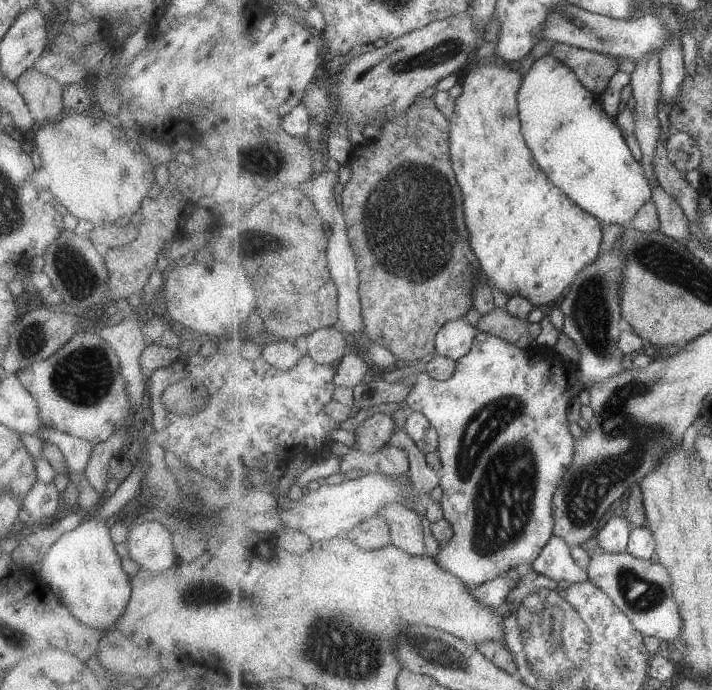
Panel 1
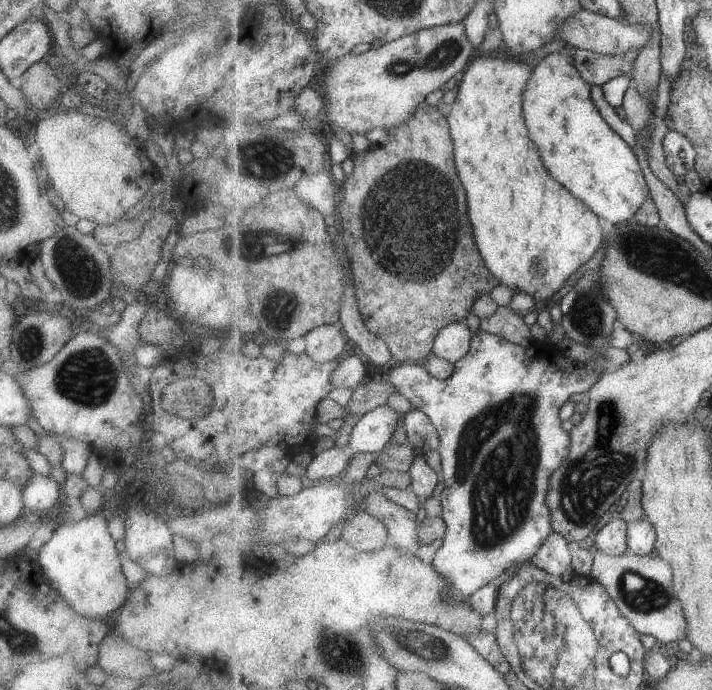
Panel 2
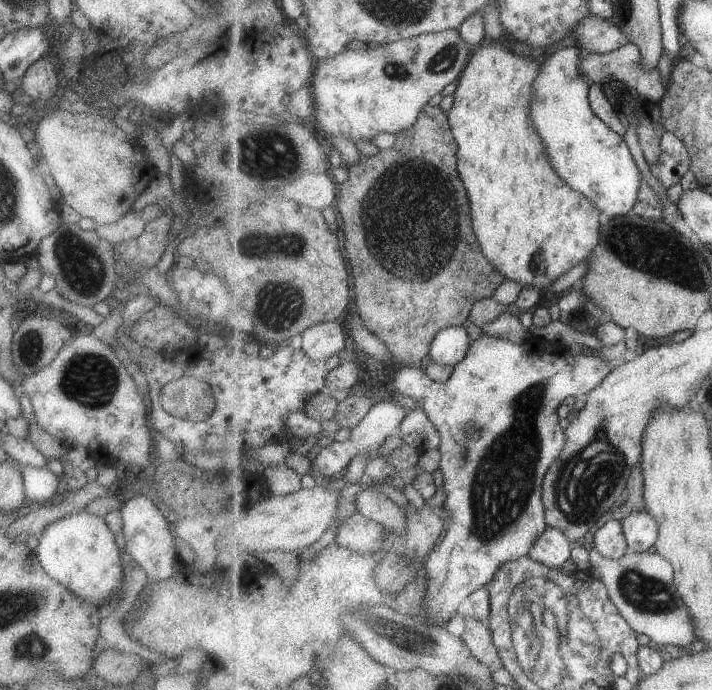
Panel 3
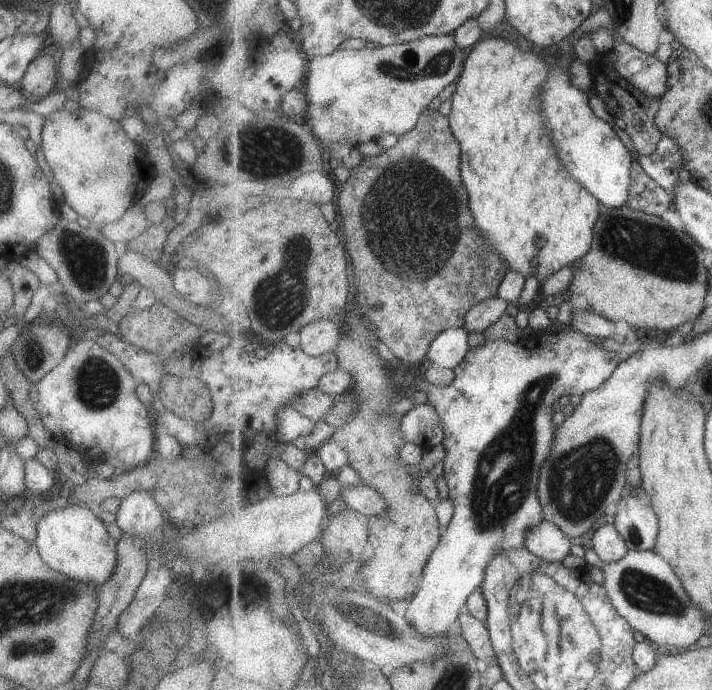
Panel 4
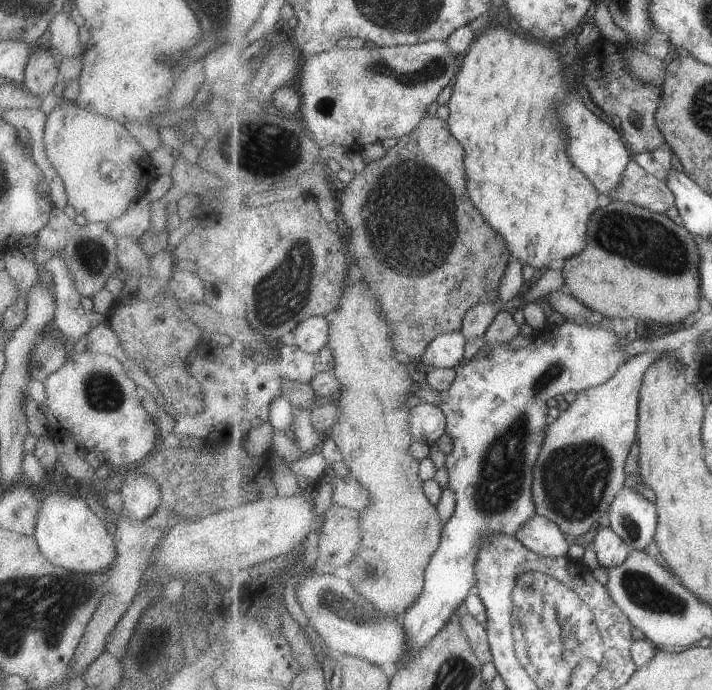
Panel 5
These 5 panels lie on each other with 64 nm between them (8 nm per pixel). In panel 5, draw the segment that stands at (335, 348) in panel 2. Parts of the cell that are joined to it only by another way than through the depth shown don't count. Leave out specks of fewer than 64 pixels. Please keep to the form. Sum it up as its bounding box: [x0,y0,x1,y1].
[293,317,331,352]

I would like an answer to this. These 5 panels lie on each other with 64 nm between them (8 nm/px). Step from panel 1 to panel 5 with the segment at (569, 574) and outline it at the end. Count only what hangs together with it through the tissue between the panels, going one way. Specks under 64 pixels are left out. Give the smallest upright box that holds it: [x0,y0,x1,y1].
[515,514,569,559]

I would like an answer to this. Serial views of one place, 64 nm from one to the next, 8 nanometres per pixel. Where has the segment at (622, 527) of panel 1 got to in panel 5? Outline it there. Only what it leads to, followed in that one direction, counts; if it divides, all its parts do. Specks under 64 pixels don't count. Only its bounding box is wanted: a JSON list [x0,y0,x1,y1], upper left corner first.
[592,526,629,569]

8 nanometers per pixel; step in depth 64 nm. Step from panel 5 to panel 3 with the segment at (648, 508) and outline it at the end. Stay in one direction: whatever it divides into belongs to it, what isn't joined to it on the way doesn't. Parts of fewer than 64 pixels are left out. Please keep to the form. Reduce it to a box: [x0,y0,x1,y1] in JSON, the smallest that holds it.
[621,512,659,552]

